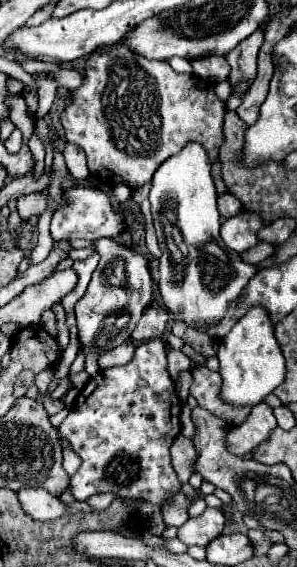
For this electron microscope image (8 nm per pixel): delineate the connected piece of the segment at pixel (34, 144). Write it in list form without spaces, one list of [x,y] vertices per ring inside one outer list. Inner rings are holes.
[[[36,131],[33,132],[28,142],[28,146],[35,160],[35,168],[33,174],[36,177],[39,177],[45,169],[45,150],[41,140],[38,138]]]

